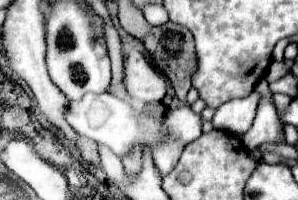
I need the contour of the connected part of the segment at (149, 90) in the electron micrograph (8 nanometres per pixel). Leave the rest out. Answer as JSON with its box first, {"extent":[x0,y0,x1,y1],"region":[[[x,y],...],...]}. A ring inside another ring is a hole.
{"extent":[123,49,167,103],"region":[[[135,49],[127,51],[123,59],[123,85],[141,103],[159,103],[167,93],[167,79]]]}

